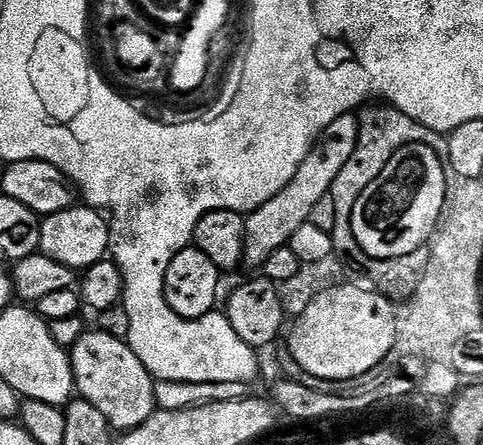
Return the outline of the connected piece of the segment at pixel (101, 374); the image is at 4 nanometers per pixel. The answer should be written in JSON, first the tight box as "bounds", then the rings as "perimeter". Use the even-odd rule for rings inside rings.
{"bounds":[71,331,158,429],"perimeter":[[[82,331],[81,337],[71,346],[71,359],[76,395],[91,402],[91,406],[107,418],[110,429],[138,428],[158,407],[157,392],[153,389],[155,377],[139,358],[135,358],[122,337],[120,340],[109,332]]]}

